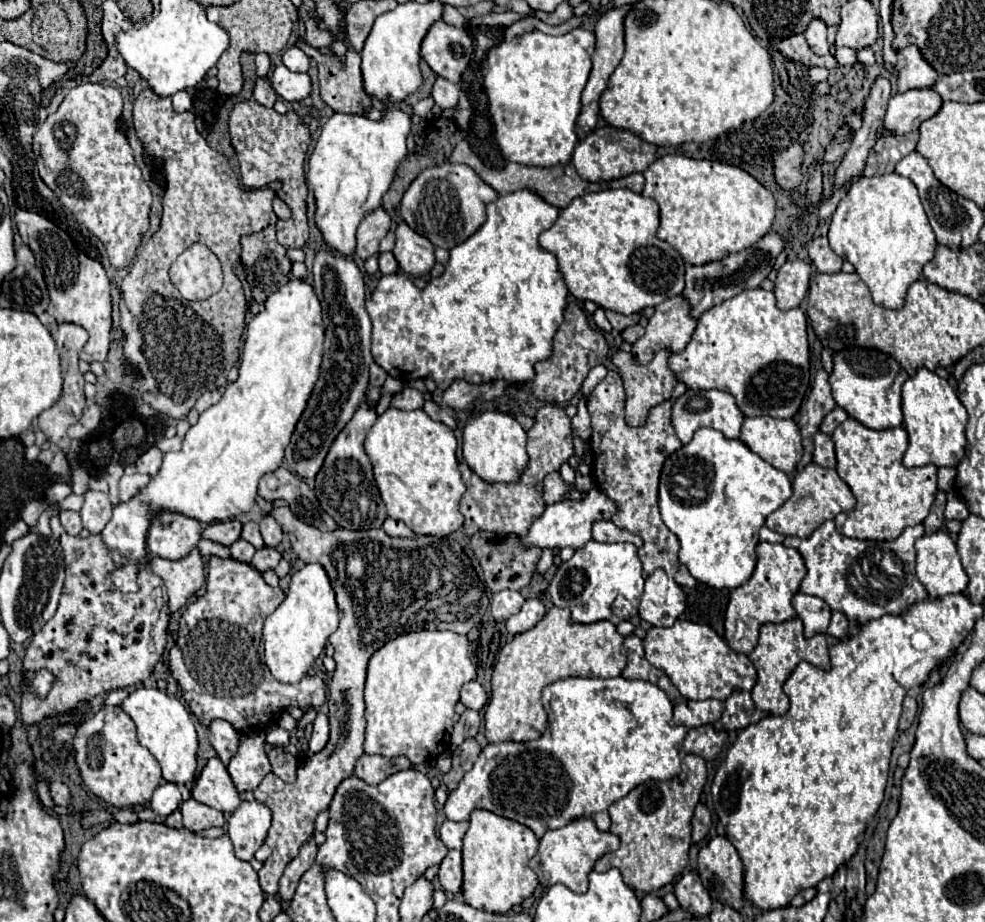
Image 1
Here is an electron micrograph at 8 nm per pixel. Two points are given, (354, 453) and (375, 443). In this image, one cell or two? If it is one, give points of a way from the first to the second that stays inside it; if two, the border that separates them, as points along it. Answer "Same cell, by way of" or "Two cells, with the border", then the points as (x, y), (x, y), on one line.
Two cells, with the border (378, 416), (375, 424), (366, 436), (364, 448), (371, 462), (375, 483), (385, 504), (388, 518)

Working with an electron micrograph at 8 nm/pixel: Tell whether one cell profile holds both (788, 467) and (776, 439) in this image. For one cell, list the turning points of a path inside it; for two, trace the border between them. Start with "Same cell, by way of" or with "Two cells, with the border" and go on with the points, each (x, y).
Same cell, by way of (793, 457)

